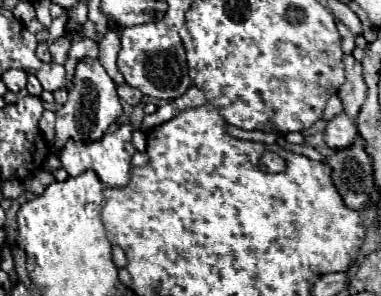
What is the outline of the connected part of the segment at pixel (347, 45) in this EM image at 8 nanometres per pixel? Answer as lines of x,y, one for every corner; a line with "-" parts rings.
338,21
336,25
338,25
338,33
342,37
342,51
350,53
354,49
354,35
352,35
352,31
342,21

